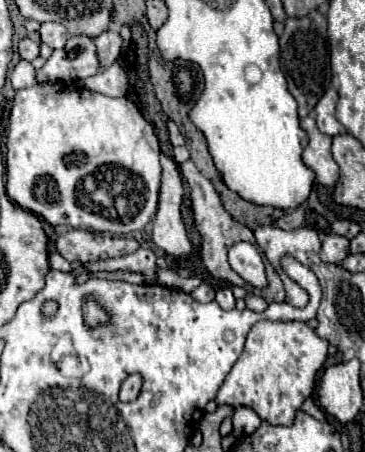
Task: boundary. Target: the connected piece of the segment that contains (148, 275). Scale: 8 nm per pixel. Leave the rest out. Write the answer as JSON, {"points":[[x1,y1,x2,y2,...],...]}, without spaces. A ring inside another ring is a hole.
{"points":[[139,248,133,254,121,256,121,258,107,258,107,260,97,260,91,264,83,264,85,270,99,272,99,270,131,270,139,272,145,278,145,284,155,284,157,282,157,258,149,248]]}

